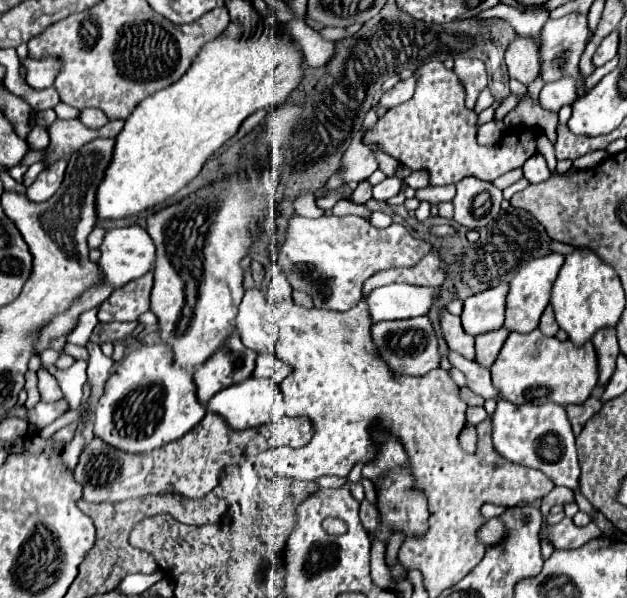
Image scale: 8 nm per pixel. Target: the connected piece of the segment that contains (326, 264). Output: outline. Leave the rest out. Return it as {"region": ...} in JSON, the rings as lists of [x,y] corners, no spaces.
{"region":[[[295,216],[289,220],[287,240],[277,248],[273,266],[287,274],[293,288],[311,294],[315,308],[345,312],[361,300],[361,286],[369,276],[397,266],[411,268],[429,250],[429,242],[413,238],[401,224],[375,228],[359,216],[321,216],[315,220]]]}

